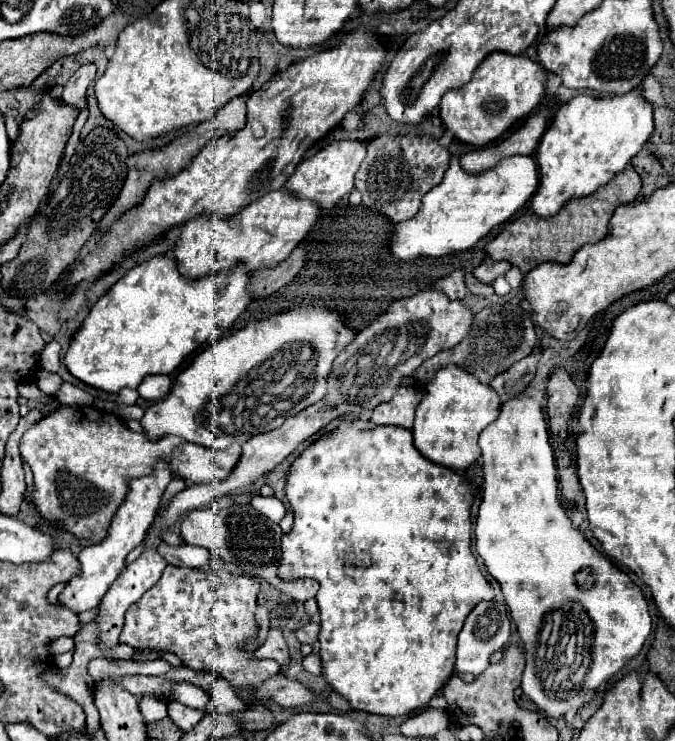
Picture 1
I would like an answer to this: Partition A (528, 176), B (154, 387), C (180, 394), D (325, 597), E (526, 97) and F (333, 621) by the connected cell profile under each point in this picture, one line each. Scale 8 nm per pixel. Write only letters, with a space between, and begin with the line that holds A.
A
B
C
D F
E

